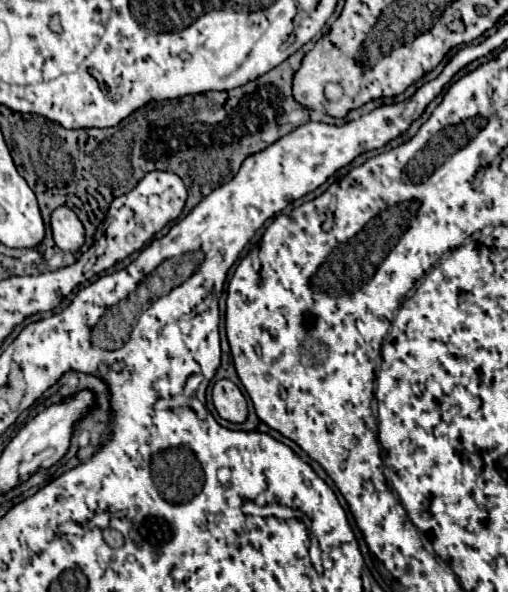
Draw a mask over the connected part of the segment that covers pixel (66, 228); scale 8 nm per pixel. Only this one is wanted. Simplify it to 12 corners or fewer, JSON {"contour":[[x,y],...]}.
{"contour":[[74,211],[52,213],[56,245],[76,253],[84,245],[84,225]]}

